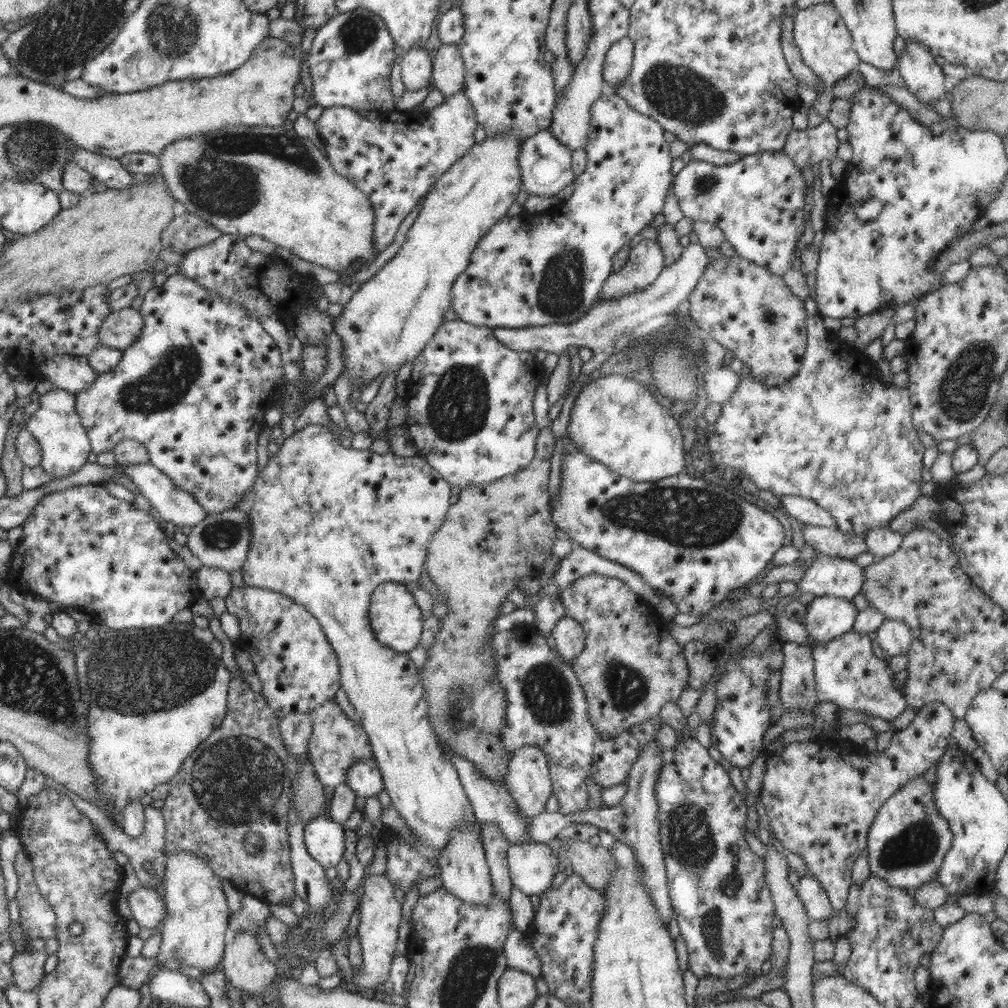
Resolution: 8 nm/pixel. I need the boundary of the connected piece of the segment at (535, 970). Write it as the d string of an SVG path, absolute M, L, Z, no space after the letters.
M516 928L510 929L503 946L507 966L510 969L524 972L534 977L541 976L539 955L532 950L531 942L526 933Z

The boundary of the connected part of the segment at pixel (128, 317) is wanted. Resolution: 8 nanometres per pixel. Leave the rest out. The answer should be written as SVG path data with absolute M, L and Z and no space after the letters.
M131 306L112 311L99 326L99 343L123 351L139 337L143 326L141 314Z

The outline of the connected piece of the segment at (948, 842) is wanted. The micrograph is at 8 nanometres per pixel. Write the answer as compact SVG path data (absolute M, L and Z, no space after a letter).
M922 775L901 786L880 807L870 825L867 836L868 864L872 876L885 880L890 886L915 888L936 878L942 859L953 845L953 834L948 821L940 816L933 797L933 785L928 785Z

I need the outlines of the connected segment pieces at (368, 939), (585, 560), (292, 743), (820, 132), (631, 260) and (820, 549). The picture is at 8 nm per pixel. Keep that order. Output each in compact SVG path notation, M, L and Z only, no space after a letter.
M373 874L365 880L364 892L359 902L360 924L357 928L357 936L360 939L363 964L353 970L353 982L356 991L365 989L376 990L384 982L390 981L390 967L396 952L398 940L398 927L402 919L401 905L394 897L394 886L383 874Z
M575 542L571 546L572 552L560 560L554 572L554 582L561 591L571 582L585 575L596 574L624 581L632 592L644 597L649 606L657 609L662 604L661 596L638 574L630 568L616 562L601 558L592 550L582 548Z
M300 712L280 717L279 731L293 762L294 758L303 758L313 731L312 714Z
M824 119L817 127L807 128L804 130L794 129L790 138L784 146L782 152L799 166L799 170L802 174L801 168L805 163L813 165L814 163L821 163L823 160L832 160L837 157L839 140L836 137L837 128L828 120Z
M644 239L633 246L622 270L612 271L596 302L642 291L661 273L663 252L657 240Z
M803 526L804 540L814 551L828 557L853 559L860 554L868 553L866 540L863 536L852 536L822 526Z

